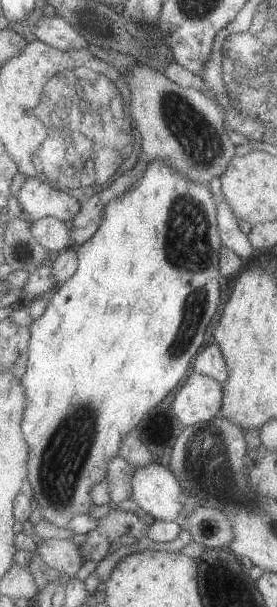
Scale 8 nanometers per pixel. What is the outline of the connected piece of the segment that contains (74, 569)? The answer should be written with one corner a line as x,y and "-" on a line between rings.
62,535
58,539
45,539
38,545
38,552
49,566
58,570
64,577
75,577
87,563
81,545
77,541
68,540

